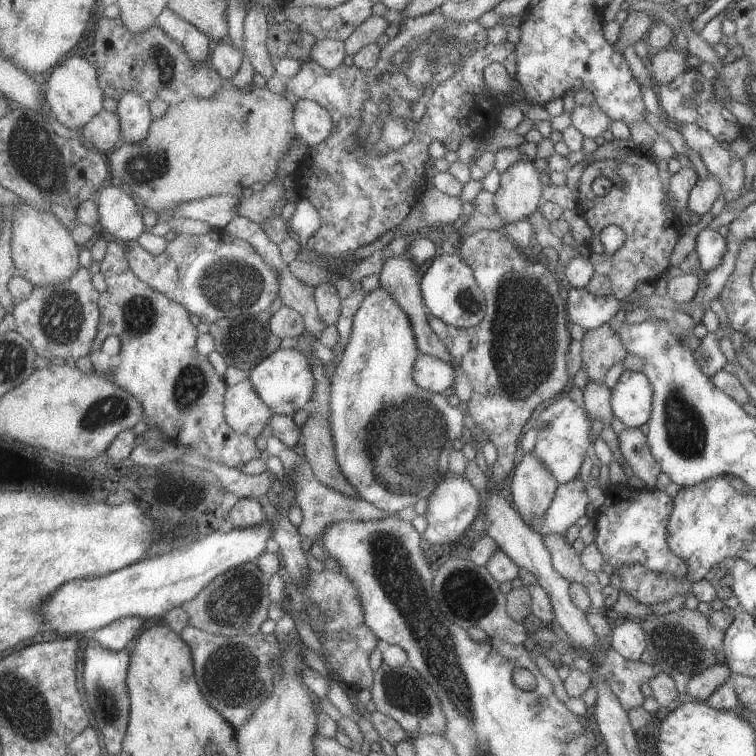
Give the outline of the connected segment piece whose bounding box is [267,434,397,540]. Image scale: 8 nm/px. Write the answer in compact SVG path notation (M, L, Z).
M274 434L267 438L267 451L270 456L276 456L283 462L284 472L296 489L296 500L303 512L303 521L298 528L303 537L317 539L331 523L337 521L380 521L397 516L395 513L381 510L361 496L353 498L322 483L301 450L287 446Z

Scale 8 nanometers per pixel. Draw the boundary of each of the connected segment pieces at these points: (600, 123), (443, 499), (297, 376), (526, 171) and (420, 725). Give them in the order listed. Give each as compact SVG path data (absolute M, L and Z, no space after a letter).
M595 104L575 105L570 113L570 124L581 132L584 137L597 138L609 128L611 120Z
M447 472L445 478L441 478L432 495L427 498L427 525L425 536L425 544L439 544L446 546L448 542L457 540L459 536L467 532L467 528L475 522L475 518L479 516L479 511L483 510L484 496L475 485L465 478L465 475L455 475Z
M279 349L247 374L259 396L275 415L294 415L297 410L310 408L316 391L315 368L299 349Z
M515 162L500 174L497 190L494 192L495 207L503 226L521 219L527 219L535 208L539 206L541 198L541 184L539 184L539 172L533 168L531 162Z
M383 662L374 671L374 685L371 688L372 698L376 710L394 718L414 737L425 733L443 735L448 728L448 718L444 713L444 706L436 690L429 681L411 664L402 667L391 667Z

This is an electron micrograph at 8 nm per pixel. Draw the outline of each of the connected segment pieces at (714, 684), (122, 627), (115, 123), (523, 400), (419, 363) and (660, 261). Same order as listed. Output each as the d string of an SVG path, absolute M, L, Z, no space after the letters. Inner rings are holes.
M721 661L713 663L709 668L695 673L686 684L686 692L695 700L707 700L718 687L728 682L730 670Z
M142 616L121 617L106 627L96 630L93 640L108 649L121 650L139 634L139 630L145 628L145 620L146 618Z
M103 109L88 122L83 130L83 140L92 147L108 154L122 144L121 119L117 112Z
M481 230L467 236L462 241L459 255L474 270L475 278L486 292L488 311L481 324L462 329L447 324L444 320L430 314L429 322L433 330L444 340L451 354L473 379L475 394L467 404L474 422L483 425L488 434L488 441L496 448L497 458L492 464L491 485L501 486L503 478L515 464L517 442L521 438L523 424L547 398L557 396L568 384L565 373L565 353L572 340L568 330L566 302L559 296L559 286L551 267L541 268L541 264L527 266L523 258L507 250L507 238L502 230Z
M421 353L416 360L414 379L425 390L448 394L456 380L456 372L452 364L433 355Z
M636 150L627 159L605 159L588 164L578 180L578 197L573 211L591 229L590 239L584 243L589 251L605 254L599 235L607 225L617 225L627 236L623 246L609 255L611 268L606 274L612 294L619 301L634 292L637 284L643 281L654 283L665 275L669 268L669 254L682 233L672 208L665 201L656 163ZM597 176L604 176L611 182L609 192L602 197L591 191L590 184Z

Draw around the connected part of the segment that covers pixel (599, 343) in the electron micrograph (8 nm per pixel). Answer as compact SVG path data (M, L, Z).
M608 323L602 324L594 329L585 329L585 332L580 340L581 344L581 371L586 374L587 382L603 383L605 373L613 364L621 362L627 352L618 334L614 332Z

